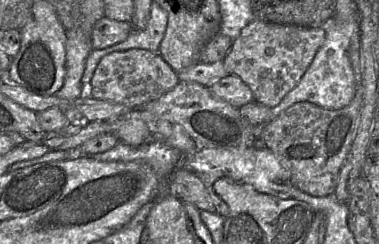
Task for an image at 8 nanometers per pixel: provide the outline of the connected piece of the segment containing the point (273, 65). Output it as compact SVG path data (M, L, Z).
M255 19L232 42L223 65L251 89L255 102L272 108L299 83L325 37L323 27L272 24Z

